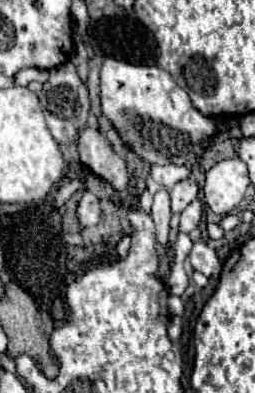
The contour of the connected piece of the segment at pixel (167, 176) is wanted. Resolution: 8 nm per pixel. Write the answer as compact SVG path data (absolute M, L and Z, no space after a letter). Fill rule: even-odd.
M165 164L165 166L153 166L151 176L163 184L167 190L171 190L179 180L187 178L191 170L187 166L177 166L177 164Z

